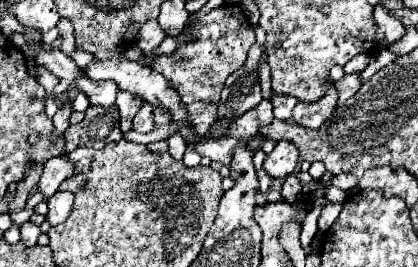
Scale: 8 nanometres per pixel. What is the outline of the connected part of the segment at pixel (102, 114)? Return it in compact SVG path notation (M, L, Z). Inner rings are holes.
M88 106L86 116L80 124L70 126L64 132L66 152L76 148L104 148L108 142L120 140L120 124L118 124L118 108L102 108Z

